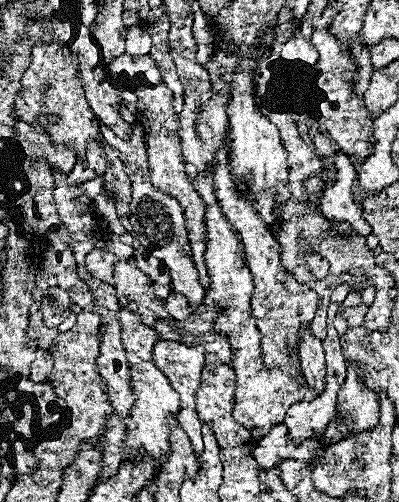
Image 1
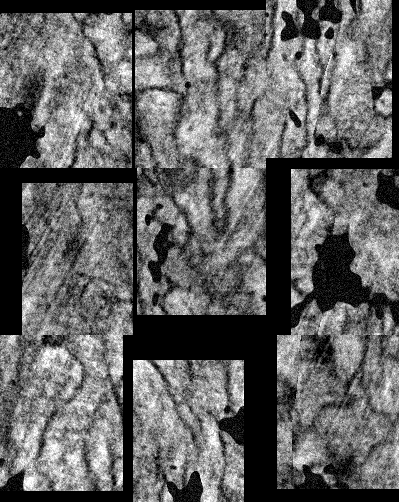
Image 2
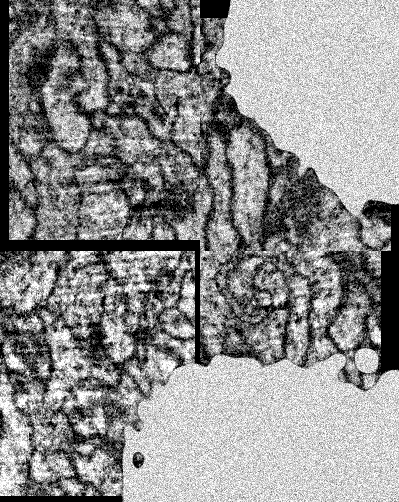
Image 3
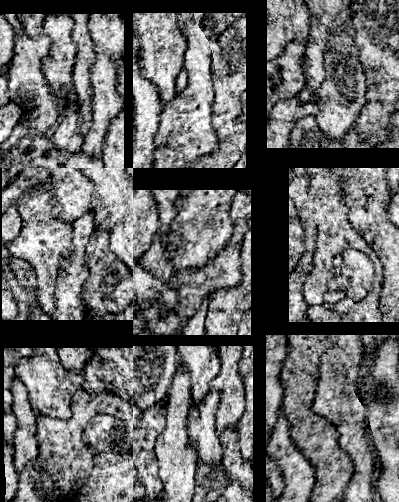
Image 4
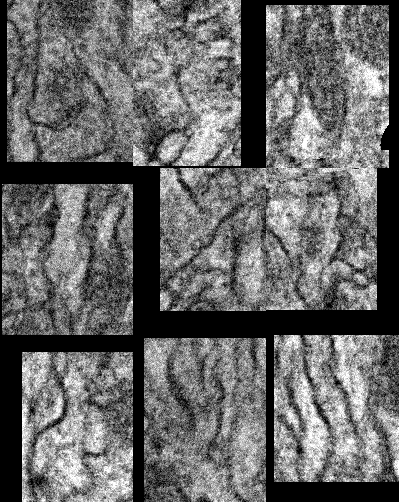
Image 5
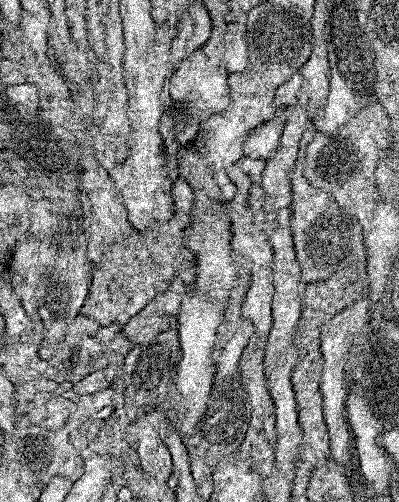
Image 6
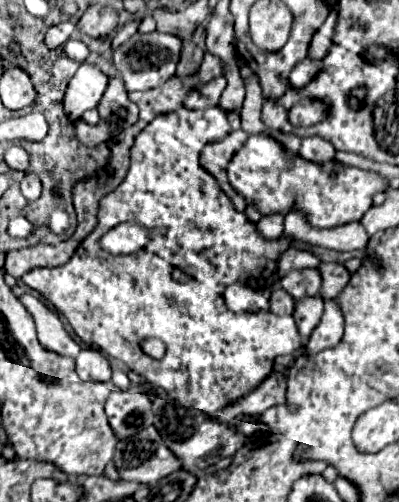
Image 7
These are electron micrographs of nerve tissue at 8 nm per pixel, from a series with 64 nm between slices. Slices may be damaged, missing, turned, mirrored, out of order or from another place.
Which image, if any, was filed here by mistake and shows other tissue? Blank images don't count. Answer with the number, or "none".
7

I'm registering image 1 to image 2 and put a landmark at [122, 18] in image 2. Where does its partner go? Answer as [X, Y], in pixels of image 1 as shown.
[124, 12]

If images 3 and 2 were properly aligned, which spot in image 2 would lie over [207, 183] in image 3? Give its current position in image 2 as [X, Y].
[228, 139]

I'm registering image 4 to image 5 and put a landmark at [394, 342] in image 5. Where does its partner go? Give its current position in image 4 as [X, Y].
[371, 349]

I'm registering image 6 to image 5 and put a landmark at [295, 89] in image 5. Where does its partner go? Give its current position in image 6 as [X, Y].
[327, 70]

